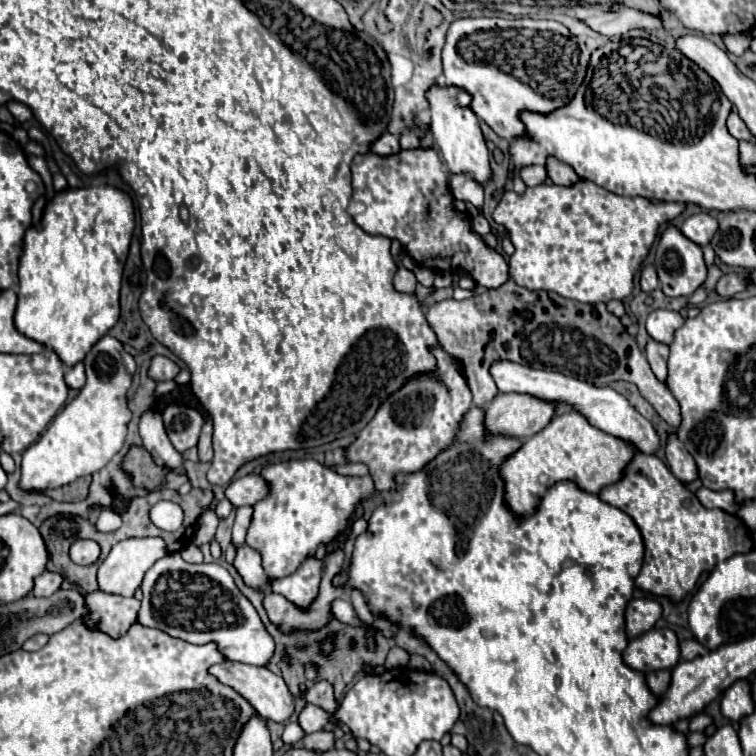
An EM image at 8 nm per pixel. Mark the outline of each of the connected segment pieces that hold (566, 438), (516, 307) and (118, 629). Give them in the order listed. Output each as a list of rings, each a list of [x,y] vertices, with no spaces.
[[[578,411],[558,415],[500,463],[498,473],[504,483],[504,503],[518,519],[526,519],[536,513],[542,495],[552,483],[574,481],[582,491],[596,495],[602,487],[616,483],[622,477],[622,469],[632,455],[632,445],[590,427]]]
[[[508,279],[502,287],[482,291],[472,299],[446,299],[434,303],[426,317],[444,351],[464,365],[474,405],[478,407],[484,407],[498,395],[490,365],[496,361],[512,361],[532,369],[558,371],[598,387],[606,387],[610,381],[634,383],[642,397],[672,429],[680,423],[678,401],[670,395],[670,389],[656,379],[636,339],[626,333],[620,319],[614,317],[604,303],[578,303],[550,291],[518,287]]]
[[[94,591],[86,595],[86,603],[90,603],[90,611],[94,615],[86,615],[86,623],[90,627],[102,627],[108,635],[124,635],[138,617],[140,601],[136,597],[118,597],[118,595],[106,595],[102,591]]]

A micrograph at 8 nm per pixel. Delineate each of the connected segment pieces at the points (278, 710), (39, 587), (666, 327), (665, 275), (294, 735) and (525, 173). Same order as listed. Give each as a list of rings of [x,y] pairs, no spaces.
[[[226,661],[226,663],[210,667],[210,673],[220,683],[226,683],[226,685],[234,687],[242,697],[246,697],[252,703],[252,707],[262,715],[262,719],[272,719],[272,721],[284,723],[284,721],[288,721],[292,717],[292,713],[294,713],[294,697],[290,695],[288,685],[284,683],[284,679],[274,675],[270,669]]]
[[[44,571],[36,581],[34,581],[34,595],[36,597],[50,597],[54,591],[60,589],[64,577],[52,571]]]
[[[656,309],[648,315],[646,321],[646,331],[652,339],[670,345],[674,339],[674,331],[678,327],[682,327],[684,317],[676,311],[668,311],[668,309]]]
[[[668,227],[658,241],[656,257],[654,257],[656,273],[660,279],[660,287],[668,297],[690,297],[696,289],[700,289],[706,281],[706,263],[702,257],[702,249],[686,239],[676,227]]]
[[[288,723],[286,729],[284,729],[282,739],[284,739],[286,745],[296,745],[304,735],[306,735],[306,733],[304,733],[304,729],[302,729],[298,723]]]
[[[534,165],[534,167],[524,167],[522,171],[518,171],[518,175],[522,177],[522,181],[528,185],[528,187],[536,187],[536,185],[542,185],[546,179],[548,179],[548,171],[540,165]]]

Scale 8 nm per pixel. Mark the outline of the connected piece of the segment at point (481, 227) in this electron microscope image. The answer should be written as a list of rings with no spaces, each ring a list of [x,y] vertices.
[[[474,213],[474,215],[470,217],[470,227],[472,227],[472,231],[478,233],[478,235],[490,233],[490,225],[488,225],[488,221],[486,221],[480,213]]]

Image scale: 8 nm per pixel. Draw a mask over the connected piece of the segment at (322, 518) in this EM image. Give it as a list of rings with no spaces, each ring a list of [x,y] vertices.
[[[314,459],[268,465],[262,477],[270,483],[270,495],[254,505],[246,543],[262,555],[262,567],[270,579],[292,575],[302,561],[316,553],[318,545],[328,545],[346,531],[360,501],[380,495],[370,475],[340,475]]]

